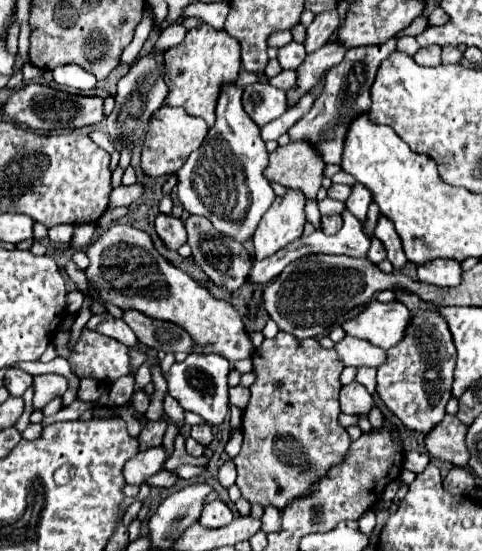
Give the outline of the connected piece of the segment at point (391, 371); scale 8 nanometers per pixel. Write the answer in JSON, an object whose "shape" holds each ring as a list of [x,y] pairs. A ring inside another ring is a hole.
{"shape":[[[413,312],[409,334],[389,350],[389,362],[377,368],[377,392],[405,428],[429,432],[437,422],[441,422],[441,416],[445,416],[453,384],[453,366],[455,344],[445,320],[437,318],[433,312]]]}

